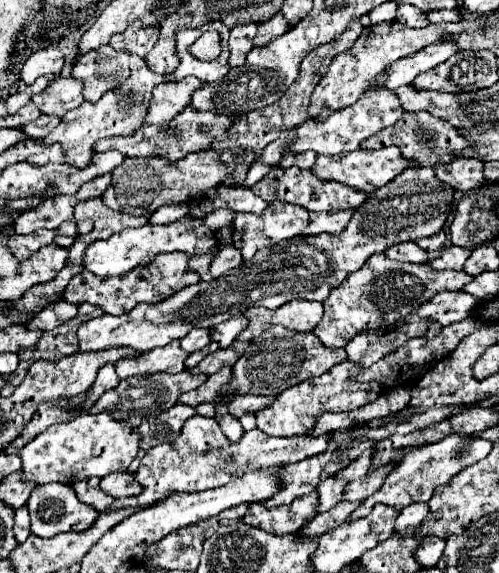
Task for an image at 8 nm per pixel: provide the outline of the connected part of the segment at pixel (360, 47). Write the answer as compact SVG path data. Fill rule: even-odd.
M461 19L459 22L439 22L439 24L427 24L425 28L407 28L407 26L399 26L399 22L379 22L379 24L369 24L365 22L361 36L357 38L355 46L343 54L339 54L327 74L323 76L323 80L319 82L319 86L315 88L313 96L311 96L311 104L309 104L309 116L315 116L323 106L329 106L333 110L339 108L347 108L351 104L355 104L361 94L365 94L367 90L375 90L375 88L383 88L383 74L385 70L397 62L399 58L405 58L433 42L437 42L439 38L443 38L443 34L473 34L476 30L481 28L479 20L465 20Z

